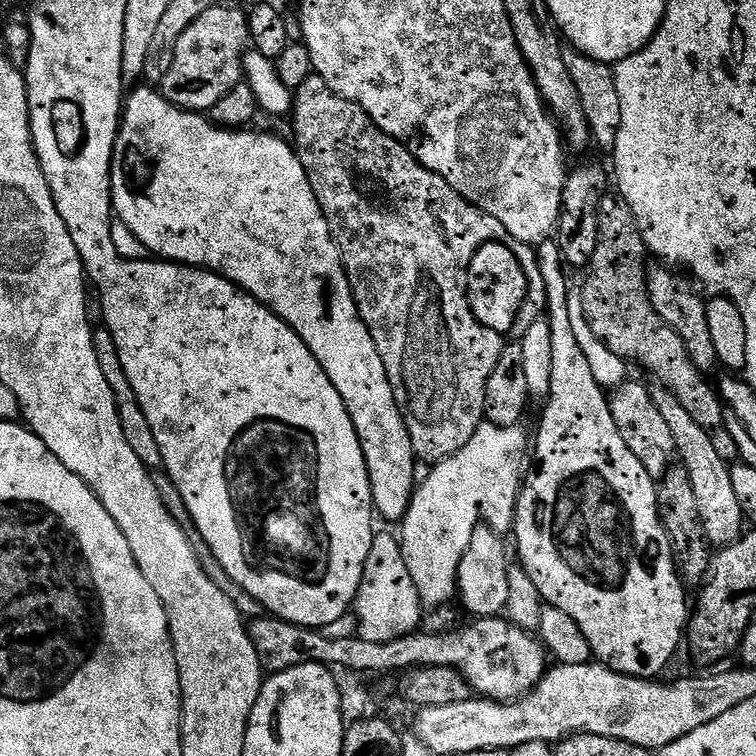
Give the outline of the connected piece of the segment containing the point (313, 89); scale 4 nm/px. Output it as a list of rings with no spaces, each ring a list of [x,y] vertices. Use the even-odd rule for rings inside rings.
[[[318,74],[306,78],[306,82],[302,82],[302,86],[298,86],[294,90],[294,95],[290,121],[292,120],[293,126],[296,127],[296,140],[294,139],[296,153],[302,166],[308,172],[310,186],[318,198],[318,206],[322,206],[324,217],[340,251],[344,269],[348,271],[348,281],[352,287],[360,316],[374,338],[374,346],[378,346],[382,366],[386,366],[386,374],[390,378],[394,398],[398,402],[400,413],[406,422],[406,430],[410,434],[410,442],[417,461],[424,463],[425,460],[428,466],[435,466],[441,460],[458,454],[458,450],[462,450],[462,446],[466,446],[466,442],[470,442],[470,438],[474,438],[474,430],[478,430],[478,426],[485,423],[486,382],[490,378],[490,374],[494,374],[494,366],[498,366],[498,358],[506,347],[505,337],[494,330],[487,329],[481,322],[478,322],[478,318],[472,313],[468,292],[468,267],[471,265],[471,259],[484,244],[490,242],[504,244],[517,256],[529,281],[536,282],[540,278],[540,261],[537,253],[534,251],[533,245],[518,242],[518,238],[514,238],[514,234],[510,234],[510,230],[506,230],[506,226],[502,226],[502,222],[498,222],[498,218],[494,218],[483,212],[482,209],[468,203],[466,198],[462,198],[458,194],[458,190],[454,190],[454,186],[450,186],[450,182],[446,182],[446,178],[434,174],[426,166],[419,164],[410,154],[406,145],[399,144],[393,136],[388,136],[381,128],[377,128],[366,114],[366,110],[362,110],[362,106],[358,106],[353,100],[347,100],[334,94],[334,90],[330,90],[330,86]]]

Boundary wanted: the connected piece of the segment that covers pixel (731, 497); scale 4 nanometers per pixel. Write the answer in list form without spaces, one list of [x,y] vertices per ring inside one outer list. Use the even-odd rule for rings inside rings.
[[[653,383],[650,388],[654,398],[654,406],[662,413],[670,434],[674,434],[674,446],[679,463],[690,474],[690,483],[694,485],[694,495],[698,498],[698,514],[702,517],[702,530],[706,534],[709,545],[725,546],[740,539],[746,531],[746,521],[738,497],[734,494],[734,485],[730,478],[732,473],[729,461],[724,460],[716,453],[710,443],[710,434],[694,422],[692,415],[666,390],[666,386]]]

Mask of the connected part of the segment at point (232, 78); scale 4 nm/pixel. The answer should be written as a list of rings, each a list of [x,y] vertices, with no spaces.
[[[226,6],[206,10],[179,39],[174,62],[159,83],[159,91],[174,106],[185,108],[188,112],[207,113],[218,98],[241,83],[241,60],[249,40],[250,16],[247,11]]]

